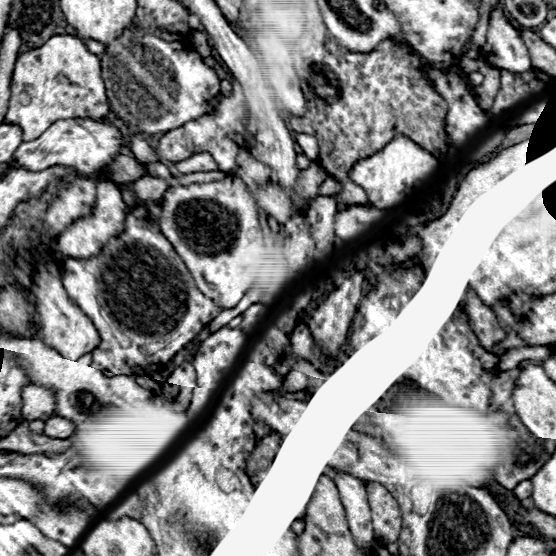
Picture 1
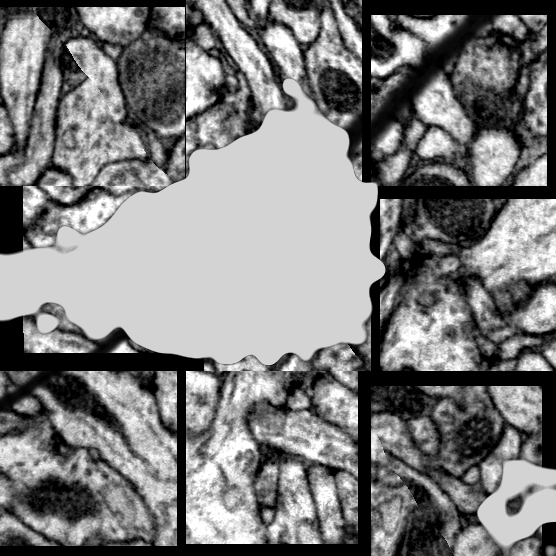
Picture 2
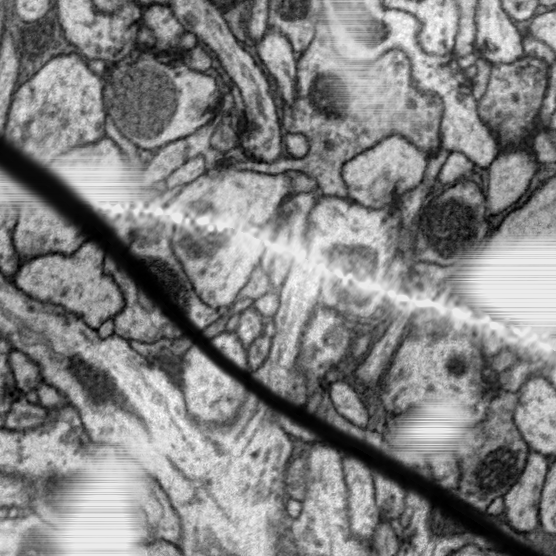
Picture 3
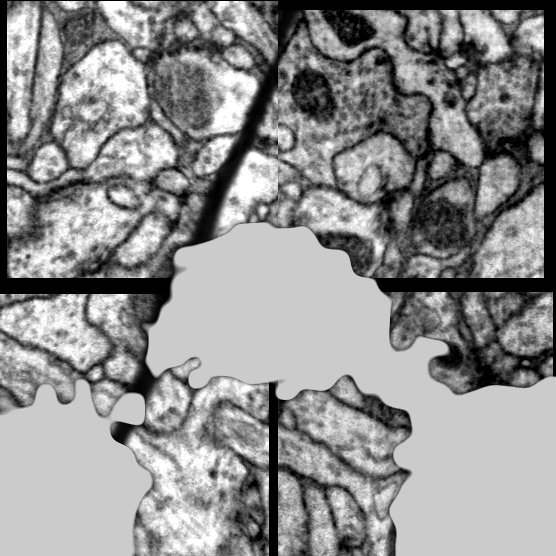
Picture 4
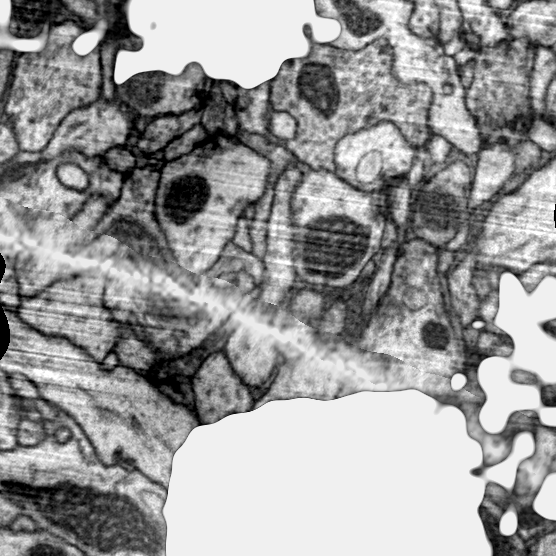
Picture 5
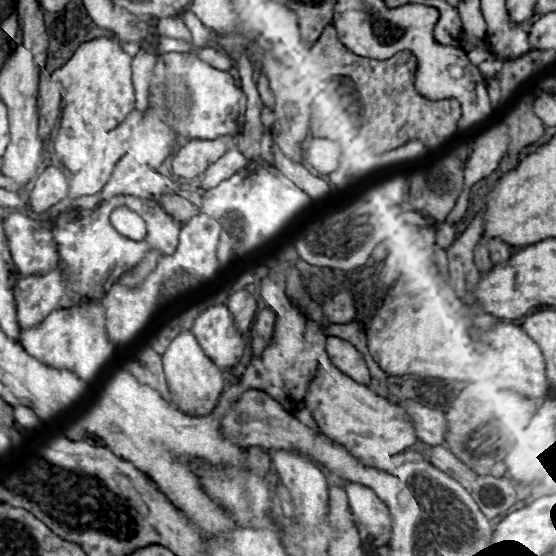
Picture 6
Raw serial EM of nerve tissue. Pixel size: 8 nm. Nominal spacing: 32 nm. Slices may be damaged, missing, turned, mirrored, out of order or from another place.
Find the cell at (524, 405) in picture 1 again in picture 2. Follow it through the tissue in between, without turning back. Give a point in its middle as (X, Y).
(517, 393)

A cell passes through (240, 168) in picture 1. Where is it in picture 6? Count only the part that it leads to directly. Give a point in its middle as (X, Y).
(355, 107)

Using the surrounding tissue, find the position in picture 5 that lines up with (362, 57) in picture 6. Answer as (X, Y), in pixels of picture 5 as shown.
(338, 48)

